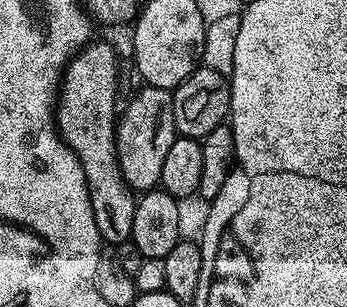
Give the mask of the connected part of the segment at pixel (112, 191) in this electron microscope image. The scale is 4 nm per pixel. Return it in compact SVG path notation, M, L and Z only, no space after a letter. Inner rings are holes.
M89 42L69 60L60 77L60 87L54 105L56 131L64 139L70 150L79 158L84 171L84 180L88 183L90 202L94 206L94 222L98 222L98 234L105 245L115 246L131 240L134 230L134 210L137 197L133 189L122 178L122 170L116 157L116 122L118 119L118 104L116 108L116 91L120 88L120 60L116 52L108 44Z

